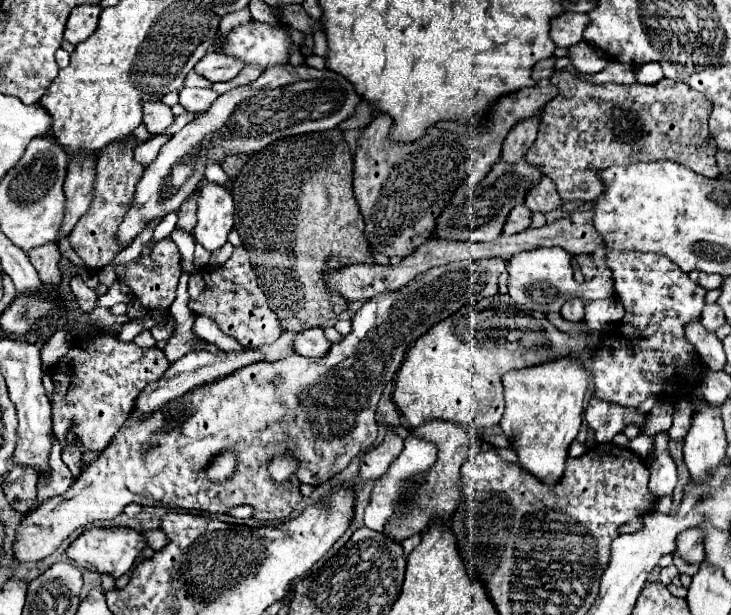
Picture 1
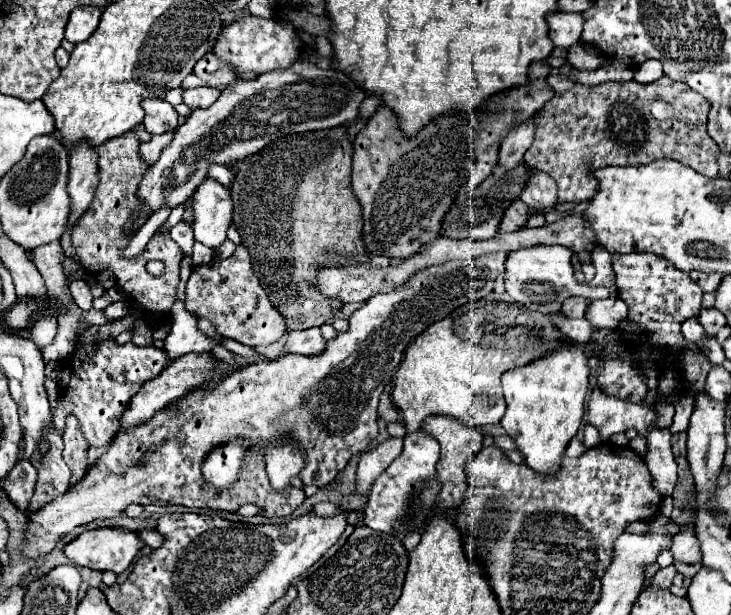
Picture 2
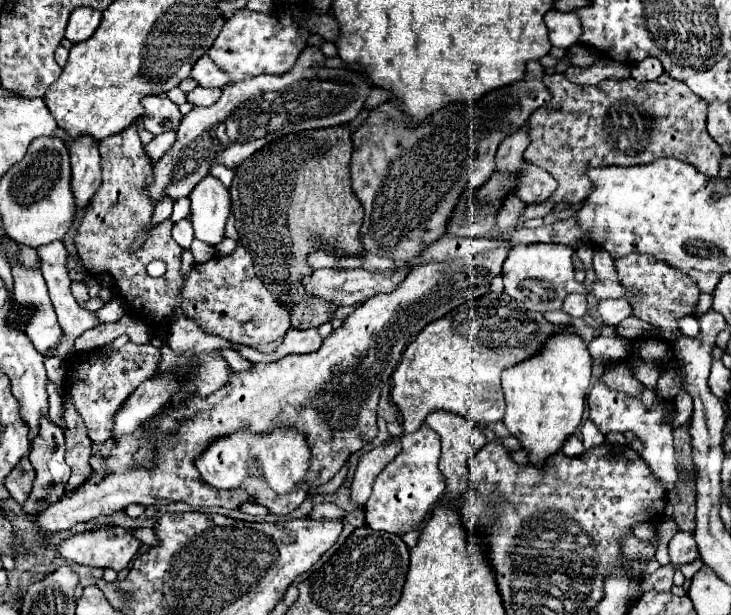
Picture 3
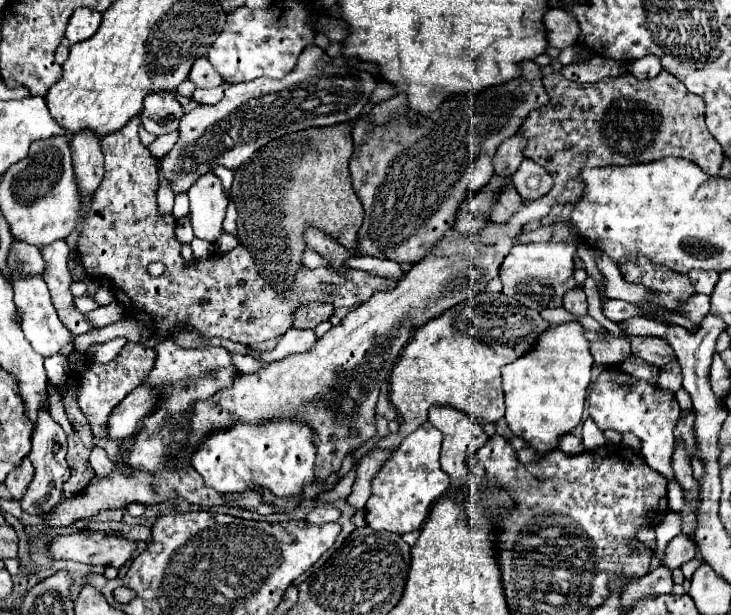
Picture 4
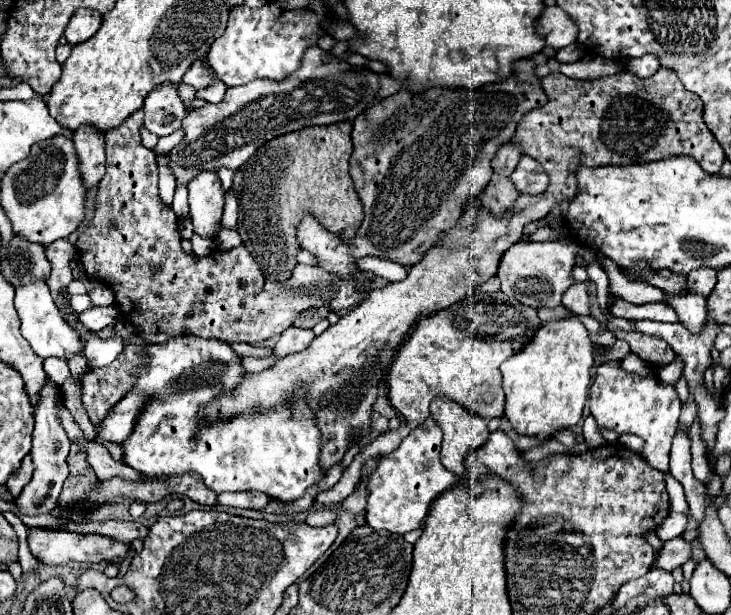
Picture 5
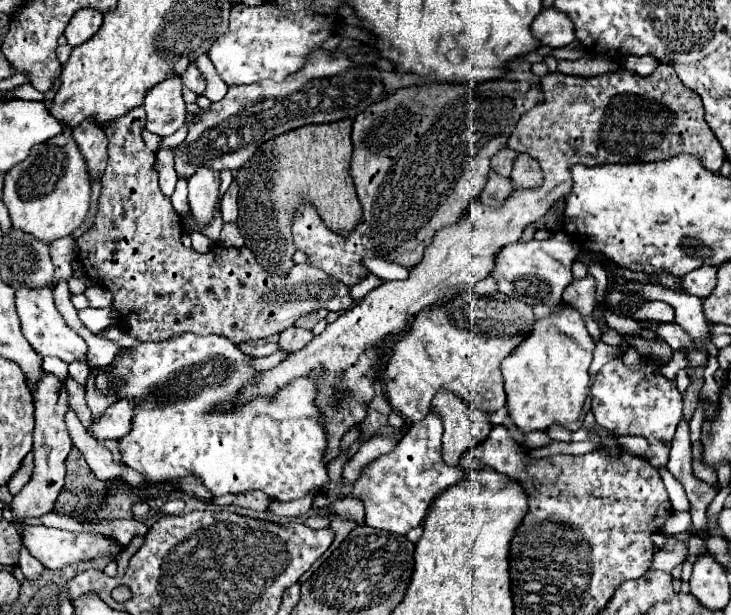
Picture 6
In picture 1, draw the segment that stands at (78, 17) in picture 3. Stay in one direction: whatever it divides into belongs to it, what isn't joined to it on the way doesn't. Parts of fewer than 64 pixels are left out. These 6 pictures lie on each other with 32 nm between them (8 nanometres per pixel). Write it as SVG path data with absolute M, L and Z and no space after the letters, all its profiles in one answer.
M76 6L70 12L64 38L72 44L80 44L82 40L86 40L96 30L100 12L102 12L100 6Z

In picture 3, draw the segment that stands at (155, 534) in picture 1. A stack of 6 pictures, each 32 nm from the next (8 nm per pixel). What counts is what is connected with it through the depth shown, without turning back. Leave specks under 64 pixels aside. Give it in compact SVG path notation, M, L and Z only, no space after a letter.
M124 528L124 530L128 530L128 534L132 534L134 538L138 538L140 542L144 542L148 546L156 546L158 544L152 528Z

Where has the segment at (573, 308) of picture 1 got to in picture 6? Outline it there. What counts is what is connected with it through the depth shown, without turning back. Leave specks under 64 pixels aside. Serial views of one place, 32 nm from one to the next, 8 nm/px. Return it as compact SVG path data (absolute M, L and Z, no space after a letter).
M586 274L584 278L574 278L572 284L562 294L562 300L572 304L576 310L580 310L584 316L592 316L596 308L596 280L592 274Z

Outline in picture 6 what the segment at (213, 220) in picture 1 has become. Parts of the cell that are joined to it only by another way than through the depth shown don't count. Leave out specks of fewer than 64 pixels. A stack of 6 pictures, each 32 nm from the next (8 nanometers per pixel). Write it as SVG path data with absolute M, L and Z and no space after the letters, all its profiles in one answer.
M198 168L196 174L188 180L190 188L190 212L198 224L204 224L212 218L214 206L218 202L220 172L212 168Z

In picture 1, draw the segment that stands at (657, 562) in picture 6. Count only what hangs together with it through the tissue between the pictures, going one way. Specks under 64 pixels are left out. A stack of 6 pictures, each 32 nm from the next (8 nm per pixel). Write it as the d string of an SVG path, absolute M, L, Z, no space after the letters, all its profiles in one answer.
M690 528L688 532L682 532L676 540L676 556L680 556L688 564L700 564L704 560L704 548L702 548L702 534L698 528Z

